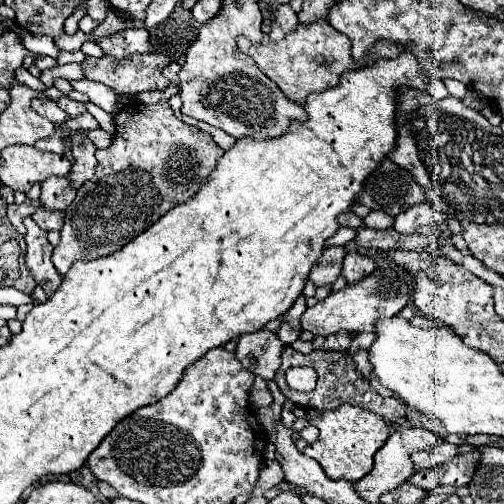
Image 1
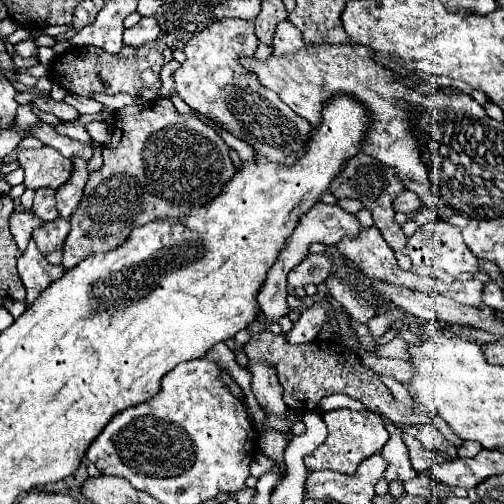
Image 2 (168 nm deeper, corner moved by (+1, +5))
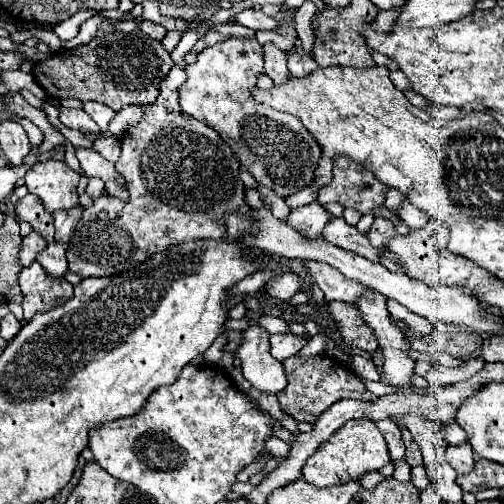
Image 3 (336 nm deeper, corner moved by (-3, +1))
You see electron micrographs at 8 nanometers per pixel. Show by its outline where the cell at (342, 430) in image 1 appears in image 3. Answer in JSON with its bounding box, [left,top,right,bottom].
[303,418,391,488]

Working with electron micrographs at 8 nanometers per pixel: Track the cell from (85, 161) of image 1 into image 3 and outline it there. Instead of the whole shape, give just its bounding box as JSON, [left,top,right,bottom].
[53,206,83,244]

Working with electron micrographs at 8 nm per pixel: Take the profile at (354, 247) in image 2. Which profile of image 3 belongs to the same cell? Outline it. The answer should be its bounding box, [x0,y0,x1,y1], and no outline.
[323,218,379,262]

